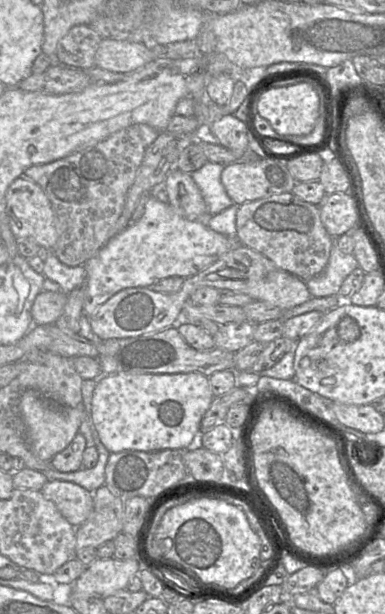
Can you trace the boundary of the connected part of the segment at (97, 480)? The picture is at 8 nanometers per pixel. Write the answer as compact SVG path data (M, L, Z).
M88 415L92 437L98 451L98 461L90 469L81 468L75 472L59 472L53 467L43 471L48 480L61 480L75 483L90 492L95 492L99 487L105 485L105 468L110 452L105 448L100 440L99 434L94 426L91 415Z

